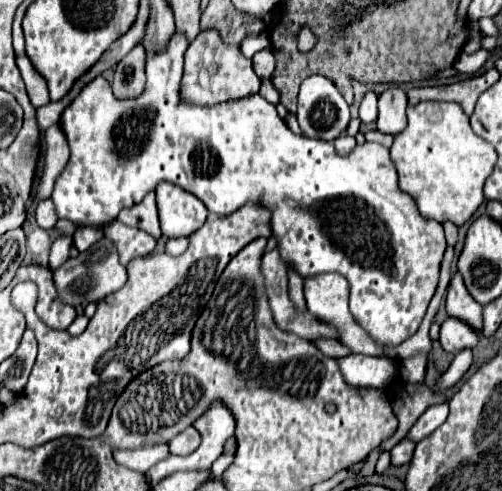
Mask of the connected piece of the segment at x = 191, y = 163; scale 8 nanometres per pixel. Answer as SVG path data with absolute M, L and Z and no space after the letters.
M173 34L169 46L165 52L161 54L149 54L146 51L146 85L144 92L138 98L131 98L131 100L119 100L115 98L113 90L111 90L111 84L105 80L105 78L95 78L91 84L87 84L79 94L77 98L65 108L65 112L61 114L61 120L59 124L63 126L63 132L67 136L67 142L69 142L69 148L71 148L71 158L67 162L67 166L63 168L63 172L59 174L59 178L55 180L55 186L53 186L53 194L51 194L51 200L55 204L55 212L59 218L67 218L71 220L73 224L77 226L93 226L93 228L103 228L107 226L109 222L113 222L117 218L117 214L123 210L123 208L131 208L135 204L139 204L149 192L155 190L155 186L159 182L171 182L171 184L177 184L181 186L183 190L195 194L205 206L209 212L213 214L219 214L219 216L229 216L231 212L239 210L243 204L247 202L257 202L261 204L263 208L267 208L271 212L271 232L273 232L273 238L277 240L277 250L281 254L281 260L285 262L285 266L289 266L291 270L295 270L299 276L307 278L307 276L315 276L315 274L325 274L325 272L337 272L341 276L347 278L349 282L349 310L355 318L355 322L383 348L391 348L391 346L399 346L403 340L407 340L409 336L413 336L425 316L425 310L427 310L427 304L437 288L437 280L439 280L439 264L443 260L443 252L445 252L445 234L443 234L443 226L435 220L429 220L429 218L423 218L417 210L417 204L415 200L409 196L409 194L403 194L403 190L399 188L399 182L397 182L397 170L389 158L389 150L379 146L379 144L361 144L361 146L355 146L355 150L349 154L349 156L339 156L333 148L333 142L319 142L319 140L313 140L313 138L305 138L305 136L297 136L293 134L287 124L279 118L277 110L273 104L269 104L265 98L261 98L259 94L251 94L247 98L239 98L239 100L233 100L233 102L223 102L223 104L215 104L215 106L187 106L179 100L179 82L181 82L181 74L183 74L183 52L187 50L189 42L183 38L183 34Z

